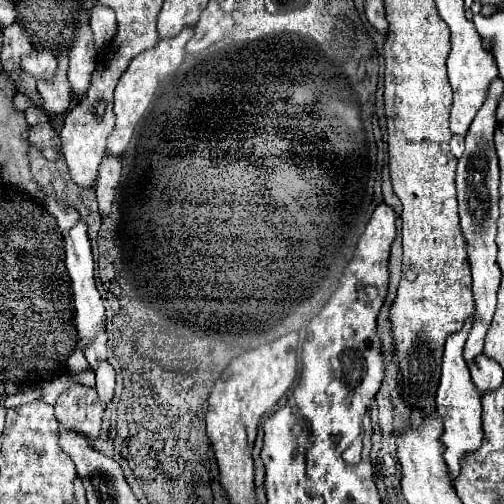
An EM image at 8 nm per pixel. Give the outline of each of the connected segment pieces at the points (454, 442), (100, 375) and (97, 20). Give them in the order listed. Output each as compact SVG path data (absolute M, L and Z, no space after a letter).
M470 318L464 328L460 332L454 332L448 336L446 346L444 346L444 358L442 358L442 376L440 376L440 386L438 386L438 396L436 396L436 412L438 416L442 416L444 420L444 434L442 434L442 444L446 448L444 452L444 460L450 468L450 476L456 478L460 472L460 458L466 452L476 450L482 440L484 440L484 432L482 432L482 420L480 420L480 392L478 388L470 382L470 372L466 366L466 360L462 356L468 332L472 328L472 320Z
M100 360L98 368L96 368L96 390L98 390L98 398L102 402L110 402L112 394L114 394L114 368L110 366L110 362Z
M96 2L96 6L90 10L90 16L92 16L92 32L96 38L96 48L102 50L112 40L112 34L116 32L114 10Z

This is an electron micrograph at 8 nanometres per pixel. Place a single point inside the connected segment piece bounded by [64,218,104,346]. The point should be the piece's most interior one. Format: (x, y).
(89, 311)

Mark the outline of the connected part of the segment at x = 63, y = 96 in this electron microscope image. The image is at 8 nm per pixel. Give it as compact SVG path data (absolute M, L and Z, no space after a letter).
M64 50L58 56L58 70L50 80L40 80L38 82L38 92L44 98L44 110L50 116L58 116L64 114L70 106L72 100L72 90L66 78L66 70L68 70L68 56L64 54Z

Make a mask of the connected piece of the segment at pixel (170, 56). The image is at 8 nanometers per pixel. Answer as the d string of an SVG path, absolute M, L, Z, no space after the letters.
M184 28L178 36L174 38L160 38L156 42L156 46L152 50L144 50L142 54L138 54L130 66L126 68L126 72L120 76L118 84L116 84L116 90L114 90L114 114L116 114L116 126L114 126L114 132L110 134L108 138L108 154L116 154L120 156L124 152L124 148L128 146L130 138L132 138L132 132L134 132L134 126L138 124L138 120L142 118L142 114L146 112L148 104L152 102L152 96L158 88L158 84L168 78L180 64L182 60L186 58L186 44L188 40L192 38L194 34L194 28Z

